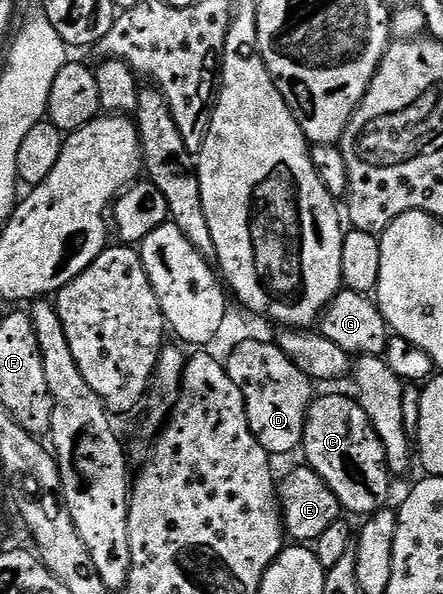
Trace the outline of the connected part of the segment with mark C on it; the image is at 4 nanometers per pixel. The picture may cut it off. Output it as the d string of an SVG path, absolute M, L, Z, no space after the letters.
M333 393L330 397L320 397L310 404L305 417L303 454L309 460L306 461L308 468L316 471L327 487L331 487L346 514L372 515L386 508L390 504L389 465L363 407L352 396L340 397Z

